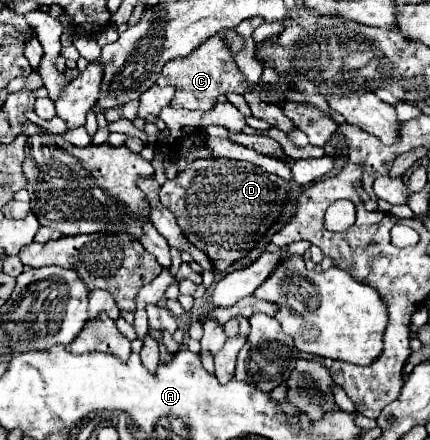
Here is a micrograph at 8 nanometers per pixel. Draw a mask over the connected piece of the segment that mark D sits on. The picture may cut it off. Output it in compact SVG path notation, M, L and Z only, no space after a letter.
M198 158L180 170L174 180L162 184L160 202L176 216L182 234L208 254L216 270L224 272L254 250L270 226L282 216L282 206L294 202L294 196L290 196L290 182L250 162Z

